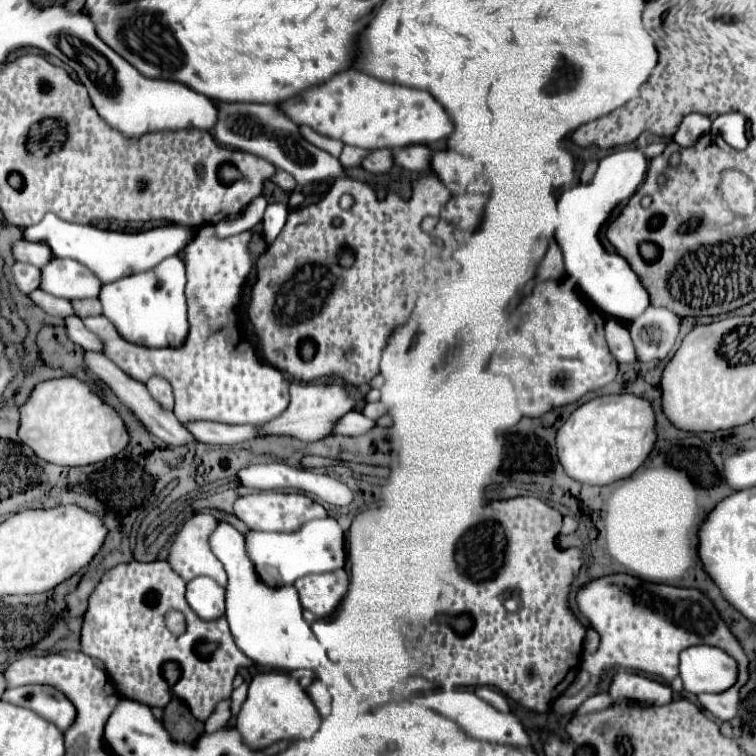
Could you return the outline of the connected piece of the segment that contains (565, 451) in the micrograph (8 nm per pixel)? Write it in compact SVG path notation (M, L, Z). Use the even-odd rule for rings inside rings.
M633 394L599 396L581 404L557 430L557 458L577 482L607 486L631 476L647 458L655 444L655 414L647 400Z

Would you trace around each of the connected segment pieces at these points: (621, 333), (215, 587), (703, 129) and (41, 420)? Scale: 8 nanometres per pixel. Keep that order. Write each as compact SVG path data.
M607 322L605 324L605 338L609 344L611 354L617 358L617 362L635 362L635 348L629 338L629 330L619 322Z
M199 576L187 584L189 606L203 620L217 620L225 614L225 590L211 578Z
M687 114L683 118L683 122L679 124L675 136L673 136L673 142L677 142L681 148L689 148L693 146L703 134L709 132L709 126L711 126L711 120L705 116L705 114Z
M73 376L39 382L31 390L27 402L19 408L17 434L37 458L59 466L87 466L107 460L109 452L121 452L129 442L119 414Z

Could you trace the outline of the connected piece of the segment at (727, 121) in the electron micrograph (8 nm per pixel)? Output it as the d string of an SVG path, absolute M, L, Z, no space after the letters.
M737 112L717 116L713 120L711 130L715 134L719 134L735 150L743 150L749 144L747 138L745 138L745 118L741 114L737 114Z

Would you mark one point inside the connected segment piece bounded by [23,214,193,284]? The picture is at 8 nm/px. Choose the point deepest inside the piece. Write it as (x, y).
(109, 254)

